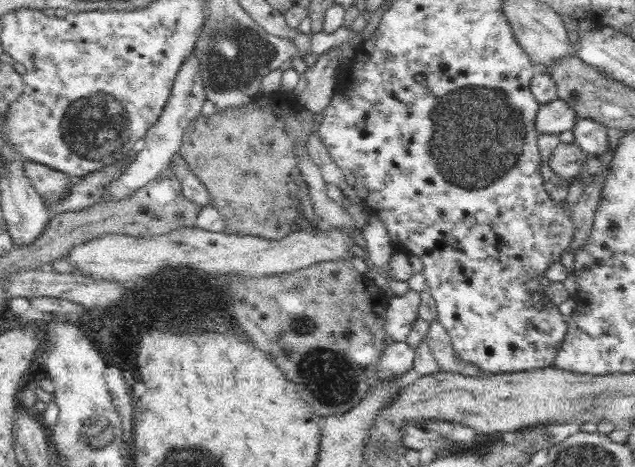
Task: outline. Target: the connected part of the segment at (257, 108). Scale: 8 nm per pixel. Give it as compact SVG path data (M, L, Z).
M291 92L256 94L254 100L236 109L217 109L212 116L199 115L185 130L180 155L210 195L210 206L218 209L225 230L276 240L299 230L316 228L316 211L307 182L298 167L296 144L306 145L313 132L314 114L301 105Z

